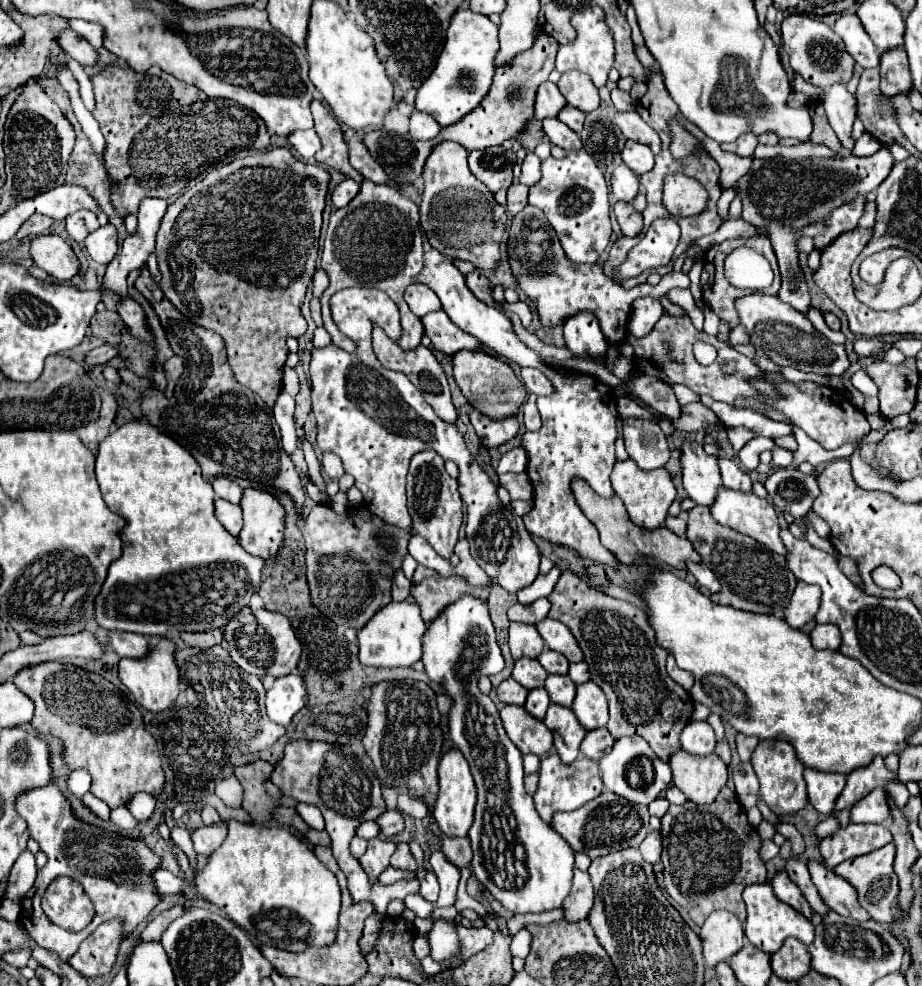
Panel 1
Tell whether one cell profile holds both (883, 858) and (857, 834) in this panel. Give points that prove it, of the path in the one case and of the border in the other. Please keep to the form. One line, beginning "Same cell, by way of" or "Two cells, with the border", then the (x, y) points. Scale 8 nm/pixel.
Two cells, with the border (834, 870), (840, 863), (846, 862), (848, 859), (870, 854), (872, 851), (877, 851), (884, 847), (884, 845), (893, 842)

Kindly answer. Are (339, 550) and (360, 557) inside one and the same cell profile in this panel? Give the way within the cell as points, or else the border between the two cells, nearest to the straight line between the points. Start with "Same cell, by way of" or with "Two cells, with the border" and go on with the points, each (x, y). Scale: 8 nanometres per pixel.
Same cell, by way of (350, 553)

